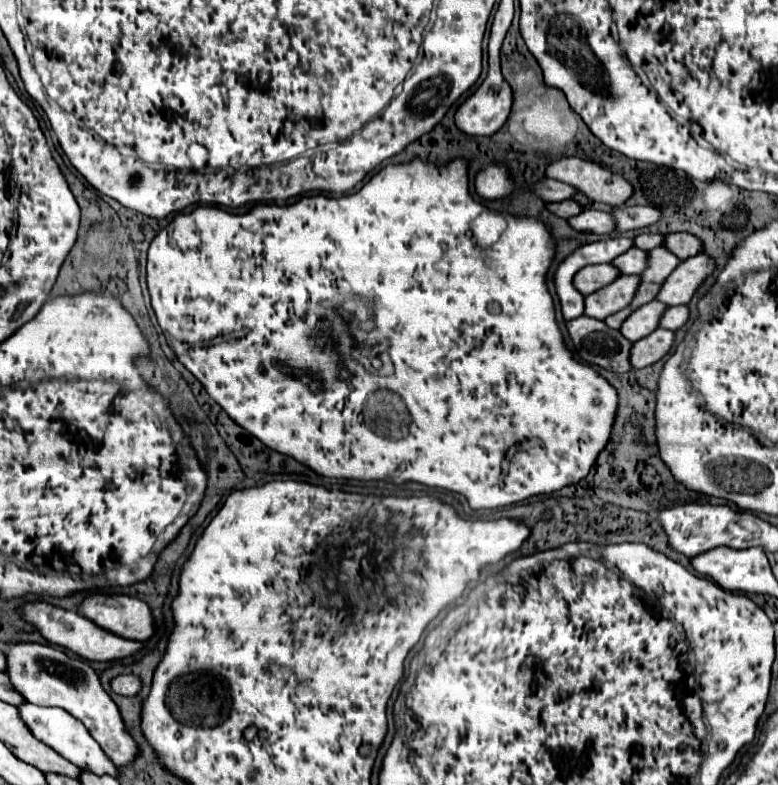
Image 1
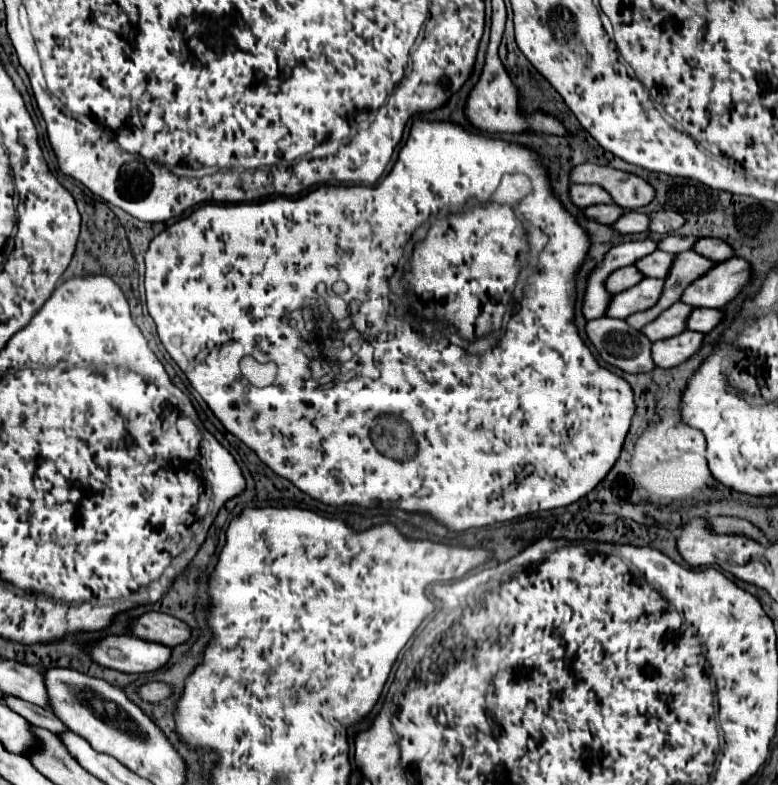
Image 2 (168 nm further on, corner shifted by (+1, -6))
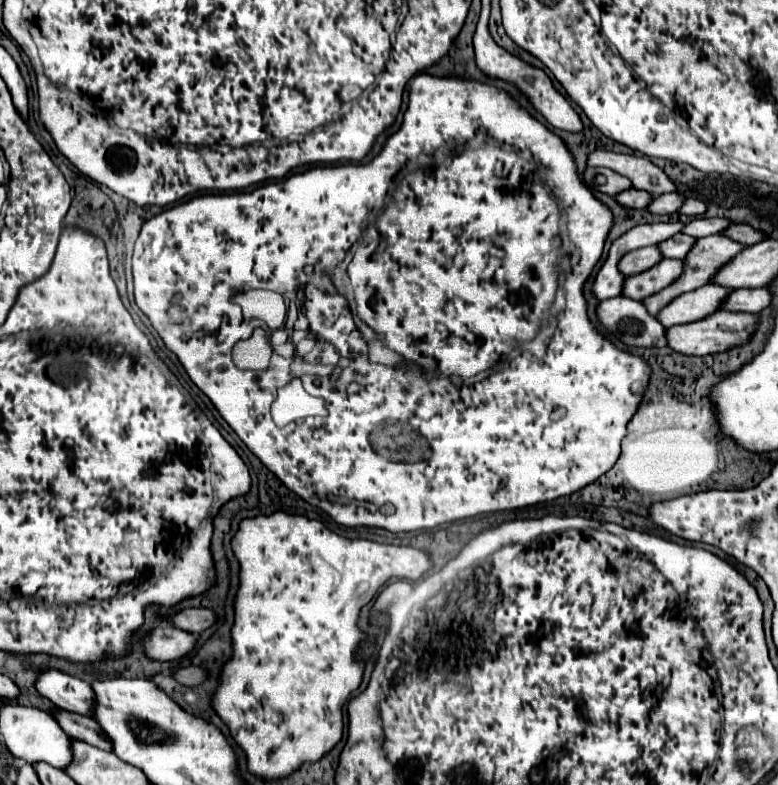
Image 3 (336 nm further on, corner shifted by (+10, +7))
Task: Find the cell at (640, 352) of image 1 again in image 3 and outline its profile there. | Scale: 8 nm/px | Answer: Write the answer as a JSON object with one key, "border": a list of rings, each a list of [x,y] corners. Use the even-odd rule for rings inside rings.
{"border":[[[717,310],[713,314],[709,314],[703,320],[697,322],[689,322],[689,324],[681,324],[681,326],[671,326],[665,330],[665,338],[667,338],[667,346],[679,354],[687,354],[687,356],[705,356],[705,354],[715,354],[715,352],[723,352],[729,350],[737,344],[743,344],[749,340],[749,336],[755,330],[755,314],[727,314],[723,310]]]}

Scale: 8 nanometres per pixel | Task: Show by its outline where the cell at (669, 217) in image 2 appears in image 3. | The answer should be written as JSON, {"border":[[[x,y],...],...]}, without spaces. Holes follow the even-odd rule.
{"border":[[[687,198],[677,212],[679,212],[679,214],[685,214],[685,216],[699,216],[699,214],[703,214],[703,210],[705,210],[705,204],[703,204],[701,200]]]}

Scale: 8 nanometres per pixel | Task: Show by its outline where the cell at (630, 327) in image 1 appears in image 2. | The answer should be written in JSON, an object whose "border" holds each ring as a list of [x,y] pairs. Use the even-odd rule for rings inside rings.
{"border":[[[678,301],[670,309],[666,309],[656,321],[648,323],[642,329],[642,333],[648,335],[648,339],[652,339],[652,341],[660,341],[660,339],[680,335],[682,331],[686,331],[684,319],[688,319],[688,311],[692,311],[692,307],[688,307],[688,303]]]}

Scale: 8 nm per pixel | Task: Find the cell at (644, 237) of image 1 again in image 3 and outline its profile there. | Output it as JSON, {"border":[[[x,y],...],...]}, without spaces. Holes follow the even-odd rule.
{"border":[[[695,218],[689,224],[683,226],[683,234],[689,234],[693,238],[703,238],[703,236],[711,236],[717,234],[719,230],[725,230],[731,222],[721,220],[721,218]]]}

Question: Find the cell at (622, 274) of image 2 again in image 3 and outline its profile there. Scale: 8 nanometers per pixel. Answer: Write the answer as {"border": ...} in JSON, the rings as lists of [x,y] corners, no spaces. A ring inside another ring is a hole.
{"border":[[[647,246],[647,248],[639,248],[639,250],[633,250],[629,254],[625,254],[621,260],[619,260],[619,272],[623,276],[629,276],[629,274],[639,274],[647,268],[651,268],[655,262],[659,262],[661,256],[659,256],[659,250],[655,246]]]}

